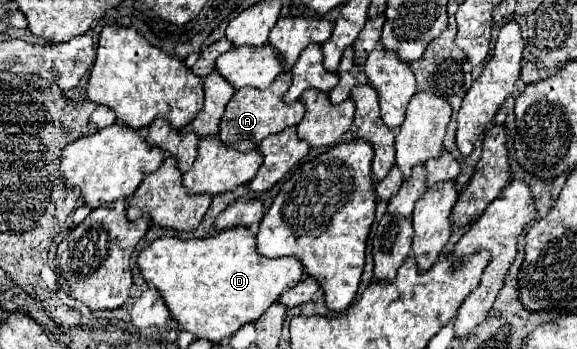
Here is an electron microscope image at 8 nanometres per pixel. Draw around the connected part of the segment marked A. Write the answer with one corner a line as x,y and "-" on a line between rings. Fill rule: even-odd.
282,72
274,80
274,84
270,84
264,90
258,90
258,88
236,90
236,94
230,98
230,102
226,106
226,112
222,114
222,122
220,122
222,142
226,142
228,146
232,146
240,152
248,152
248,150
254,150
266,136
278,134
284,128
296,126
302,120
306,106
302,100
296,100
292,104
286,104
282,100
284,92
290,88
290,82
292,82
292,72

